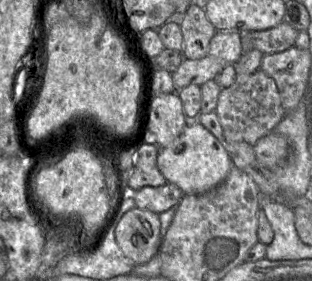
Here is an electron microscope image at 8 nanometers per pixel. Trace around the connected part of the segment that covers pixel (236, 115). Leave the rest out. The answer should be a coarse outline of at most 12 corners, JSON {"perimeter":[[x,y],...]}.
{"perimeter":[[236,74],[215,112],[227,143],[252,146],[285,116],[275,81]]}

